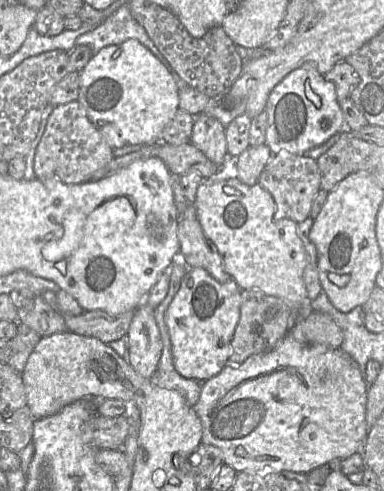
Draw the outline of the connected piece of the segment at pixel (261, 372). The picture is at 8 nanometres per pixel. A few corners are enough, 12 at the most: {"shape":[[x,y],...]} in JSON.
{"shape":[[291,332],[202,382],[201,443],[236,472],[362,450],[368,384]]}

